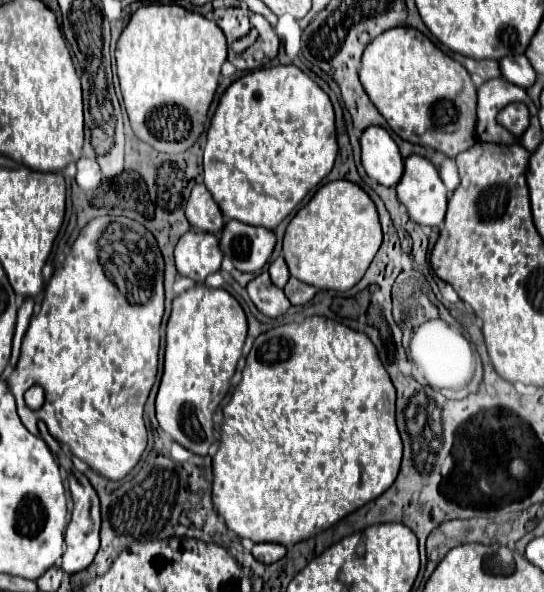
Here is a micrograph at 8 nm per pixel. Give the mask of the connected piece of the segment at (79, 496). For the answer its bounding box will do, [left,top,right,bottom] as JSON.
[62,468,100,574]

